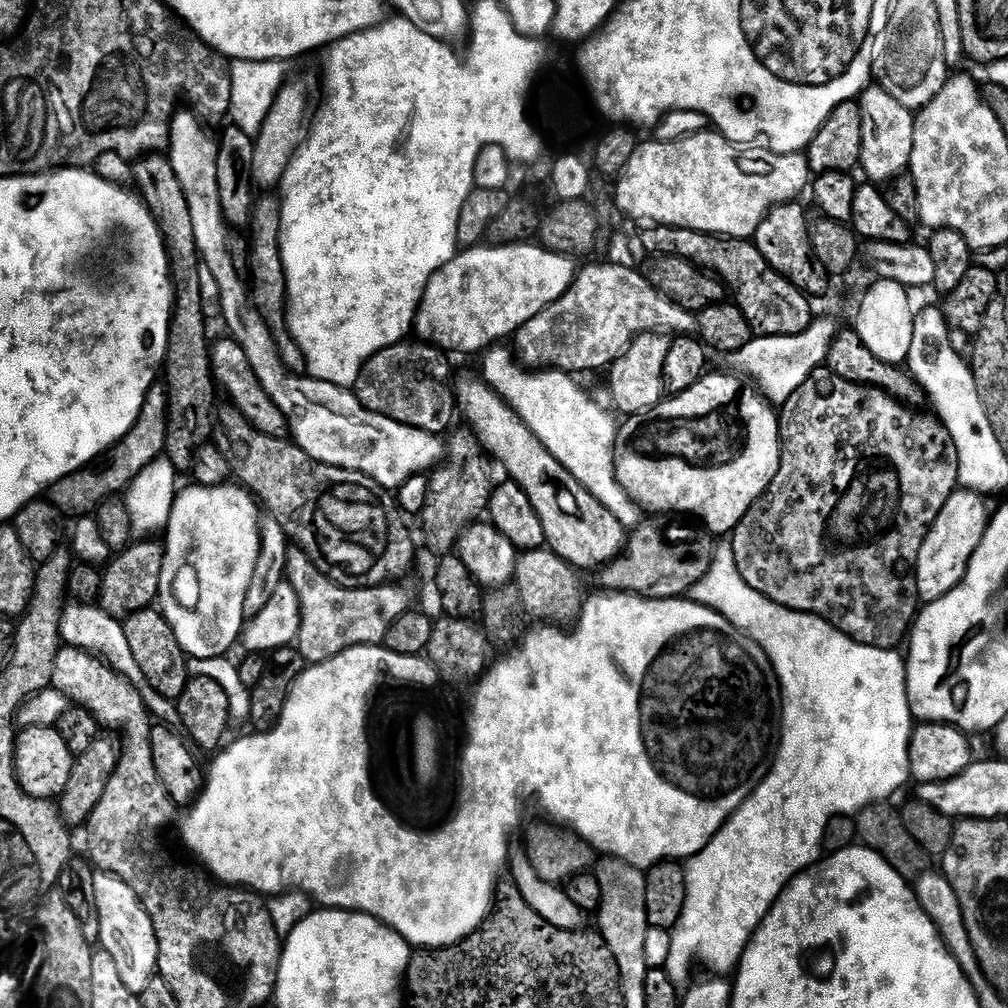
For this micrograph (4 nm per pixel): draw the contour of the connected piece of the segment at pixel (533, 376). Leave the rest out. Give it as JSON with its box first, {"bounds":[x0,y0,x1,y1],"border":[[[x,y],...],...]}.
{"bounds":[483,346,637,518],"border":[[[493,346],[483,353],[484,383],[503,397],[551,454],[613,514],[621,518],[634,515],[637,505],[618,479],[618,450],[612,446],[613,413],[604,409],[571,371],[551,366],[545,372],[531,372],[504,347],[508,346]]]}

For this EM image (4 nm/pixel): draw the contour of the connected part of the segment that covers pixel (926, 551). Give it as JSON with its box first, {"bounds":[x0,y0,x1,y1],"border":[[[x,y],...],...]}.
{"bounds":[916,487,990,602],"border":[[[961,487],[953,492],[946,506],[942,506],[938,518],[928,531],[928,537],[916,563],[921,601],[931,602],[942,598],[960,585],[968,572],[972,555],[978,550],[988,529],[990,507],[988,508],[987,502],[989,501],[981,493]]]}

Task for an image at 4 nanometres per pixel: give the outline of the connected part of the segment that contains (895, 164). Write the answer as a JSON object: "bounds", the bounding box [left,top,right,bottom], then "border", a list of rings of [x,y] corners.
{"bounds":[860,84,915,184],"border":[[[878,84],[864,90],[860,104],[866,119],[867,133],[875,135],[874,138],[865,137],[860,166],[871,181],[883,184],[882,182],[898,175],[903,169],[905,171],[911,165],[915,115],[893,93],[890,95],[884,92]]]}

